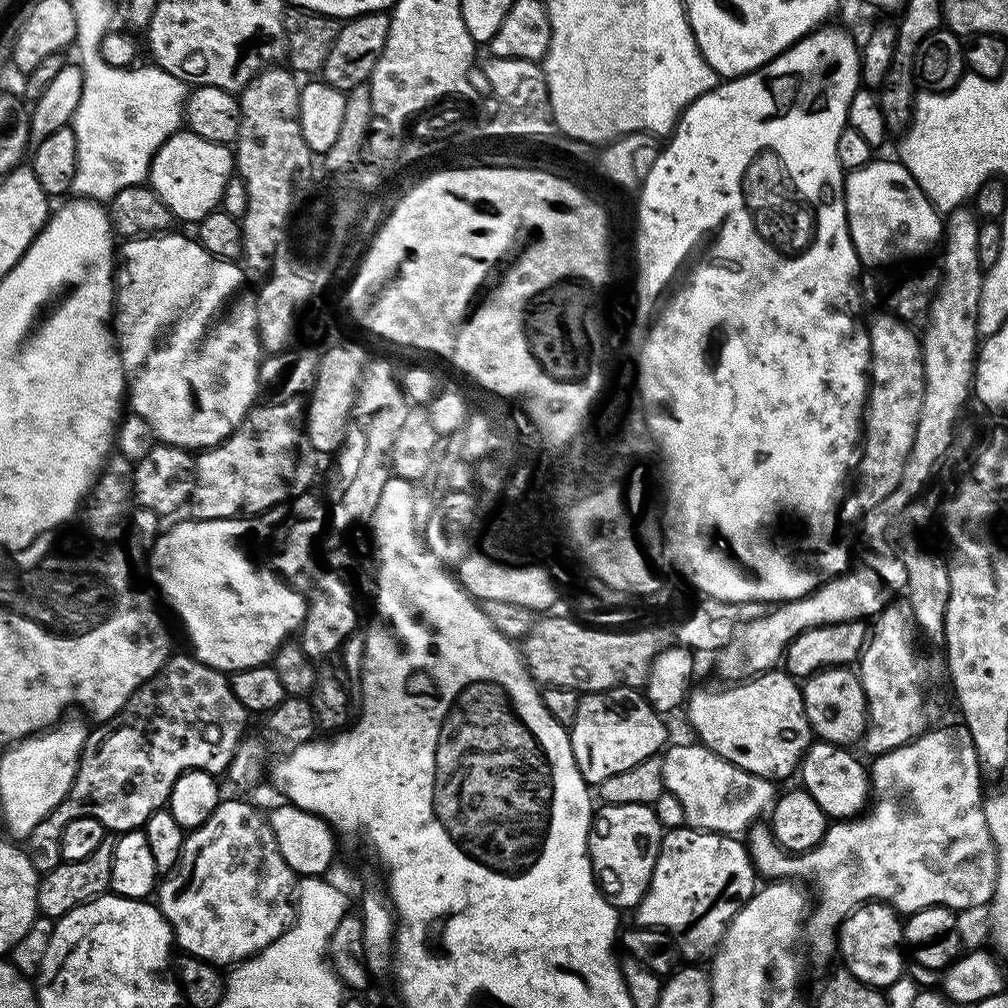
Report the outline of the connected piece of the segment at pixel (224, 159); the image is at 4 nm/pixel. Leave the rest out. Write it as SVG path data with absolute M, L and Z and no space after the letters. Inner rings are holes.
M179 130L153 156L147 183L177 221L198 222L221 207L228 181L234 176L234 152L227 144L207 141L189 130Z

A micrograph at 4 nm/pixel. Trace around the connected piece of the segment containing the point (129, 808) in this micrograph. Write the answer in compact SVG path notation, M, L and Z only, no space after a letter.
M177 654L169 655L168 660L159 670L159 678L148 680L141 688L138 688L122 706L122 710L118 710L118 714L114 714L109 720L103 721L96 729L93 727L90 734L84 743L84 749L80 755L80 765L76 771L76 777L72 783L72 788L68 792L67 798L56 807L55 813L64 816L65 821L73 820L79 816L93 816L96 820L104 823L105 829L116 831L116 834L126 832L135 832L143 829L145 824L152 815L160 809L163 809L168 802L168 796L171 794L171 788L175 780L188 771L204 771L215 773L215 768L227 765L232 759L232 755L236 752L236 745L240 743L245 735L244 727L247 726L250 720L250 714L242 706L242 702L238 702L238 698L234 698L234 690L232 689L232 681L225 673L219 672L217 668L211 668L196 659L195 655L187 654L188 656L176 656Z

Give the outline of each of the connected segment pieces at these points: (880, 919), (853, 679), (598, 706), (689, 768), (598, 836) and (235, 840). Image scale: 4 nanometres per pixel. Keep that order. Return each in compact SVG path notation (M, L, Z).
M869 902L856 908L838 929L838 956L844 959L843 967L862 983L881 990L887 990L905 975L904 952L900 947L906 944L906 928L901 917L888 904Z
M829 666L820 672L814 672L803 681L800 689L804 714L813 737L827 742L852 746L863 735L867 719L868 703L865 702L860 677L851 667Z
M611 688L608 692L590 692L580 696L580 705L570 725L572 757L589 786L599 786L610 774L622 774L630 766L638 766L646 758L657 755L665 747L668 732L664 729L661 713L648 703L645 693L634 688Z
M699 742L665 747L660 762L664 790L682 804L684 819L691 827L705 832L742 834L757 819L760 811L775 801L778 788L771 780L750 774L726 762Z
M604 804L595 809L588 831L588 857L600 893L613 908L635 909L648 893L656 856L660 853L662 829L655 807L646 804Z
M221 799L220 804L212 814L201 825L191 829L184 837L184 844L181 846L180 857L167 875L159 881L158 896L160 892L160 900L158 899L158 907L160 913L168 920L168 924L172 928L172 934L175 943L178 945L181 953L189 956L197 956L199 960L205 960L217 966L235 966L241 960L246 960L250 956L261 952L266 946L274 943L278 937L286 929L294 919L294 889L298 884L298 876L286 861L283 860L282 854L279 853L278 842L275 841L275 836L272 833L271 826L268 822L268 817L264 812L260 813L252 804L247 804L244 800L228 800Z

